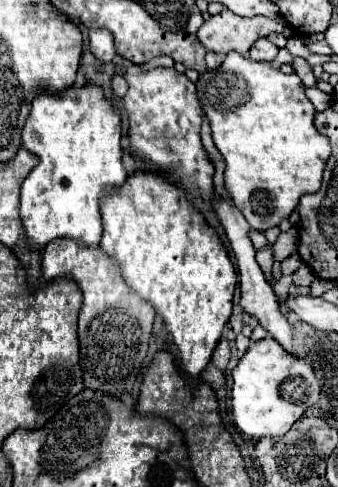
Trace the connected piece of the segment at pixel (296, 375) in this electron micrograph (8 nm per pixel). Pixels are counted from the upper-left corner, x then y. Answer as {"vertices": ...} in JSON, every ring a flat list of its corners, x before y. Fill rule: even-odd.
{"vertices":[[269,335,249,345,247,353,233,369,231,387,231,411,233,423,239,433,253,441,261,437,285,435,291,425,319,399,319,383,313,369,303,359,297,359]]}

